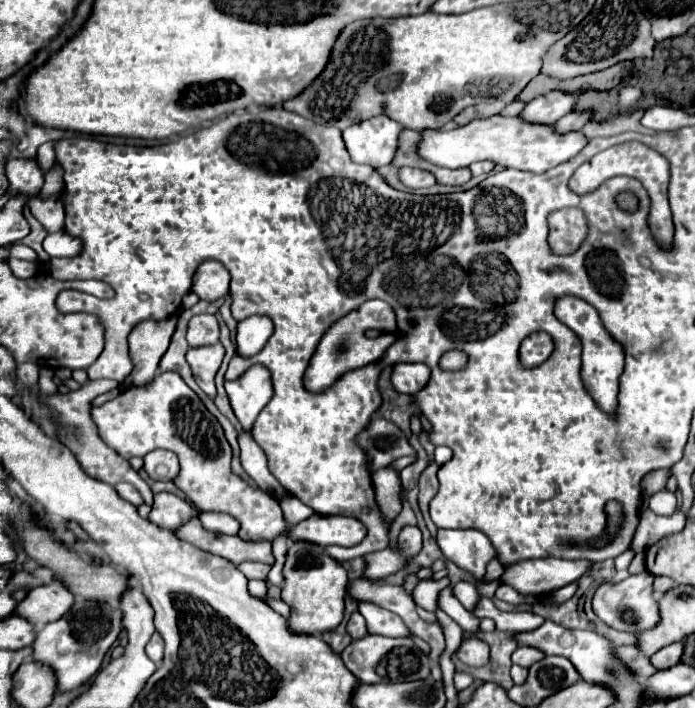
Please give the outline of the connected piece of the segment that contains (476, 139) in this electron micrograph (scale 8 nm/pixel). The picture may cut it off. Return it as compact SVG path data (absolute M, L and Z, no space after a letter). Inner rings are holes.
M492 115L488 119L474 119L468 125L456 127L452 131L422 131L422 143L418 153L434 165L460 169L468 167L474 161L488 159L502 167L544 173L560 163L570 161L586 147L588 139L580 131L556 133L550 125L528 123L520 117L502 117Z

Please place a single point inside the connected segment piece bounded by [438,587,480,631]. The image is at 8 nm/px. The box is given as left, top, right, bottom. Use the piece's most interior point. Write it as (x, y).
(447, 602)

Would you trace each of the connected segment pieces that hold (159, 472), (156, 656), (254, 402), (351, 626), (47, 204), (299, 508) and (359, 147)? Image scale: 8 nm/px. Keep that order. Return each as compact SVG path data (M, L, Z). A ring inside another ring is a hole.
M150 451L144 457L144 471L156 481L172 481L178 475L178 457L172 451Z
M154 633L152 639L148 641L148 645L146 645L146 655L148 655L156 665L162 663L162 657L164 657L164 643L162 643L162 637L160 637L158 633Z
M250 367L250 371L246 371L240 379L226 381L224 387L230 397L234 415L242 423L244 431L252 429L258 413L272 395L270 371L266 371L264 367Z
M358 611L352 613L346 629L348 629L348 633L352 635L352 639L362 639L362 637L368 635L368 631L366 631L366 621L364 621L364 617L362 617Z
M34 197L28 201L34 217L48 229L48 233L56 233L62 229L64 223L64 207L60 203L60 197L50 197L50 199L40 199Z
M292 495L290 497L284 497L280 501L280 507L284 511L284 517L288 523L294 523L294 521L302 521L306 517L310 517L314 511L310 511L310 507L306 507L302 501L294 499Z
M380 115L348 127L342 131L342 137L350 157L356 163L366 163L378 169L390 165L394 159L402 131L404 125Z

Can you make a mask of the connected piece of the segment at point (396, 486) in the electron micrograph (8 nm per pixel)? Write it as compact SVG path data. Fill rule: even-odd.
M384 467L372 473L372 481L376 487L376 497L378 503L382 507L384 519L392 521L396 519L396 515L402 509L402 501L400 501L400 475L394 467Z

